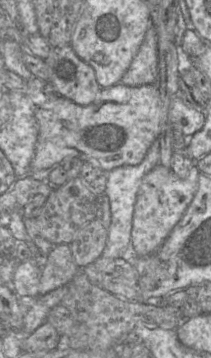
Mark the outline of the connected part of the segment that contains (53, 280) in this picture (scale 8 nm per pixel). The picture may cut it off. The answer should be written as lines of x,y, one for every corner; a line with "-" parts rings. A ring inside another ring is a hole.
69,244
54,245
48,256
40,262
42,274
39,295
41,296
69,284
82,269
76,265

